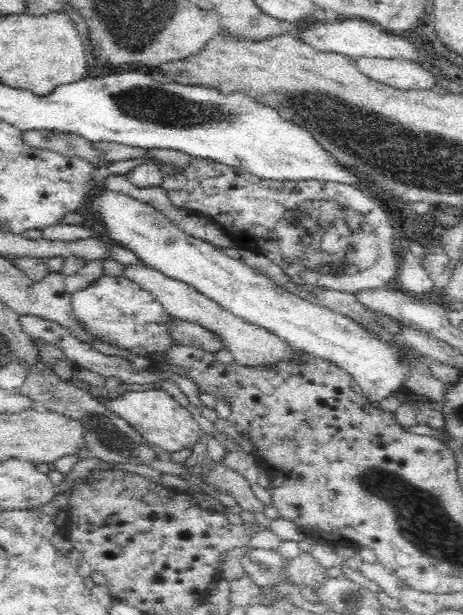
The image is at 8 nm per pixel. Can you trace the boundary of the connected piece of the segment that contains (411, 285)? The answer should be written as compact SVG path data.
M399 251L399 255L403 258L400 263L398 272L395 277L394 285L400 291L412 297L419 295L427 295L434 291L433 282L419 263L419 258L410 251Z

